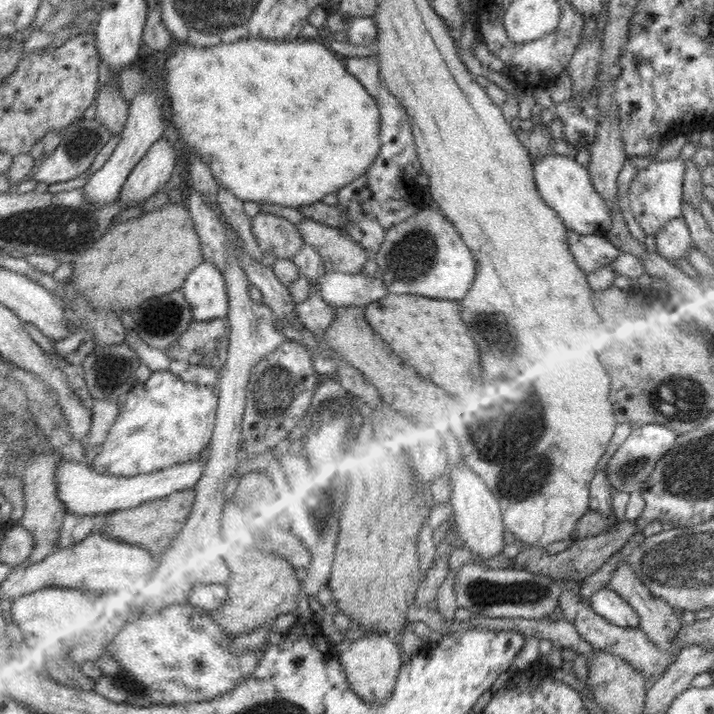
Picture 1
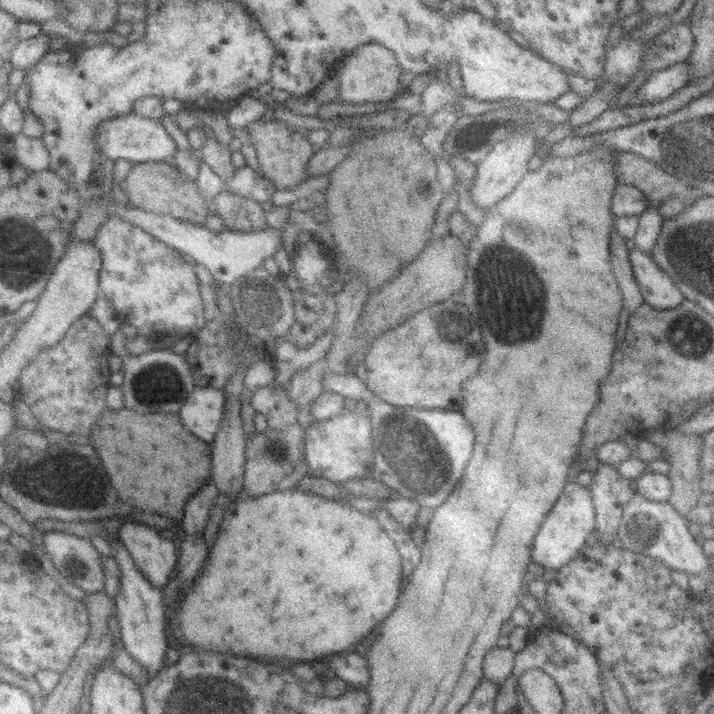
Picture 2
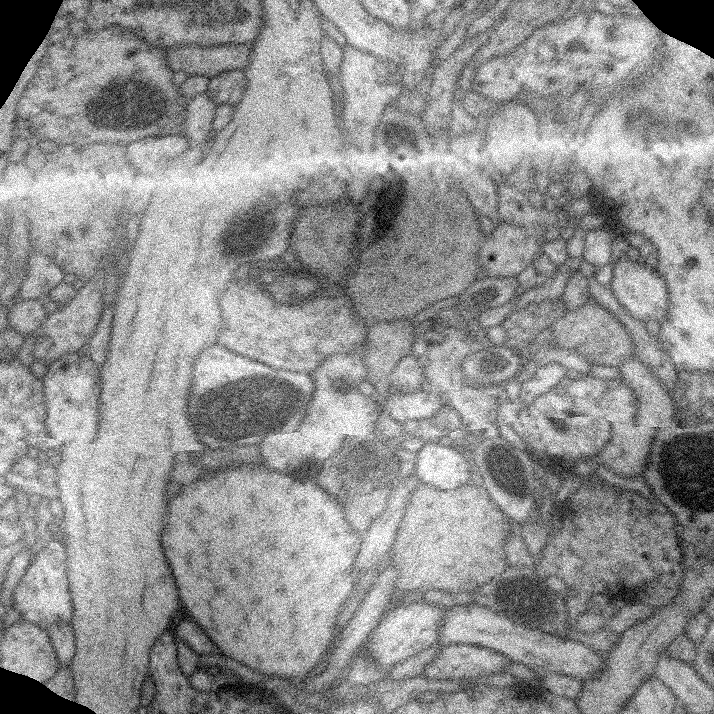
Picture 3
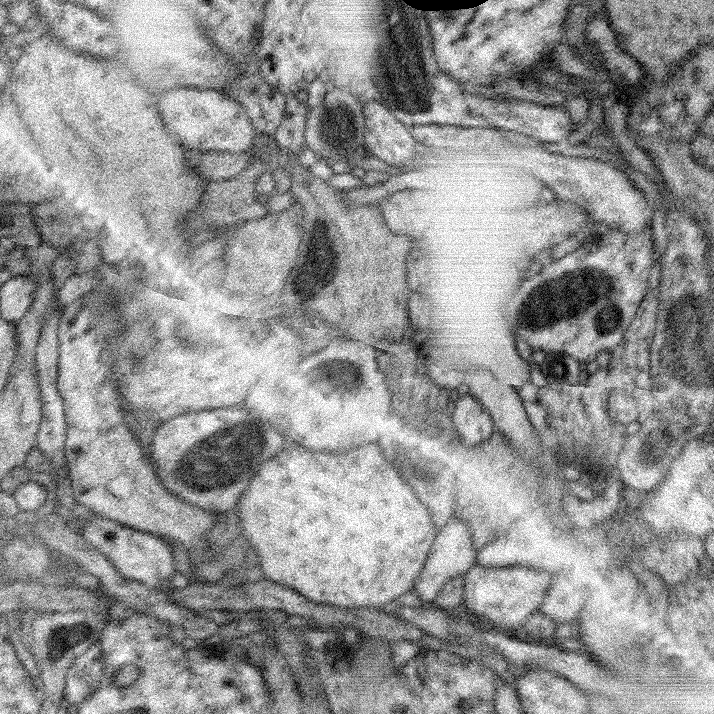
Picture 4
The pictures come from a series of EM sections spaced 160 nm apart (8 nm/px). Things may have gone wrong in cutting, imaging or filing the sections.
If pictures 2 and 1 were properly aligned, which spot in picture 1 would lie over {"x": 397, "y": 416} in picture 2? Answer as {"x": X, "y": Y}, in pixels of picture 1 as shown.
{"x": 406, "y": 288}

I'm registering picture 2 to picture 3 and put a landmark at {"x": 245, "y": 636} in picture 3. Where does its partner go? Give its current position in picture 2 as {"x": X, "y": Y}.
{"x": 288, "y": 617}

